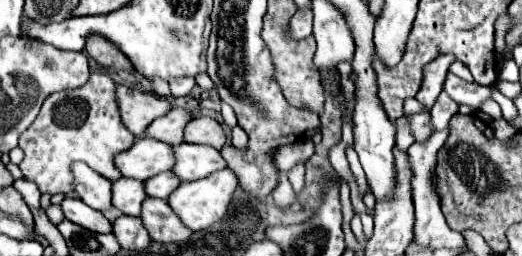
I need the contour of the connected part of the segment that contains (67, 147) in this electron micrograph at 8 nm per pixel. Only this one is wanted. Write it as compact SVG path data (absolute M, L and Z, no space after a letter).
M92 73L84 87L60 91L44 101L32 127L20 135L18 147L24 151L20 169L24 179L34 181L42 193L68 195L74 191L74 161L82 161L102 177L116 181L120 179L120 171L116 171L114 157L132 147L132 143L134 135L124 127L120 119L116 83L104 73Z

